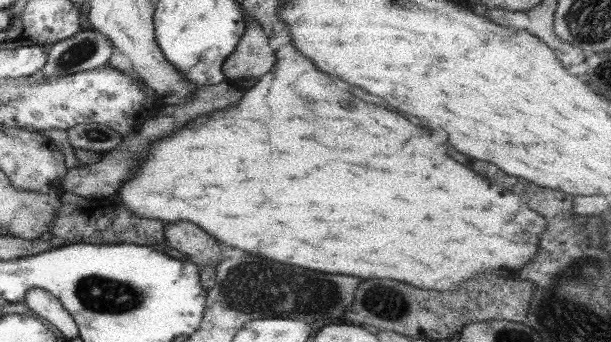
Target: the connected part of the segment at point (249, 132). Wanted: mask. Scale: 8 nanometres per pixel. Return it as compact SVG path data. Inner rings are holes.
M290 40L276 50L277 61L272 69L262 74L252 88L243 92L244 96L240 98L238 104L228 106L204 118L194 118L176 134L168 138L160 138L154 144L150 144L146 150L142 150L144 156L135 172L116 190L120 203L128 211L137 217L158 219L166 224L178 220L194 223L200 226L206 234L214 236L220 242L226 242L232 248L252 252L252 254L262 254L276 262L284 262L284 264L292 264L292 266L300 266L308 270L318 270L318 272L328 272L328 274L348 274L356 278L390 278L390 280L406 282L422 290L452 290L454 292L466 280L482 274L482 270L486 270L486 274L494 274L494 276L500 274L506 277L510 272L520 270L520 266L526 264L536 254L538 234L544 230L546 219L528 209L526 203L522 204L518 200L518 196L506 192L502 186L492 184L490 180L478 176L476 172L448 158L446 150L432 142L428 130L414 126L398 114L392 114L374 104L366 104L358 100L356 96L336 88L328 76L324 76L313 66L312 62L296 51Z

